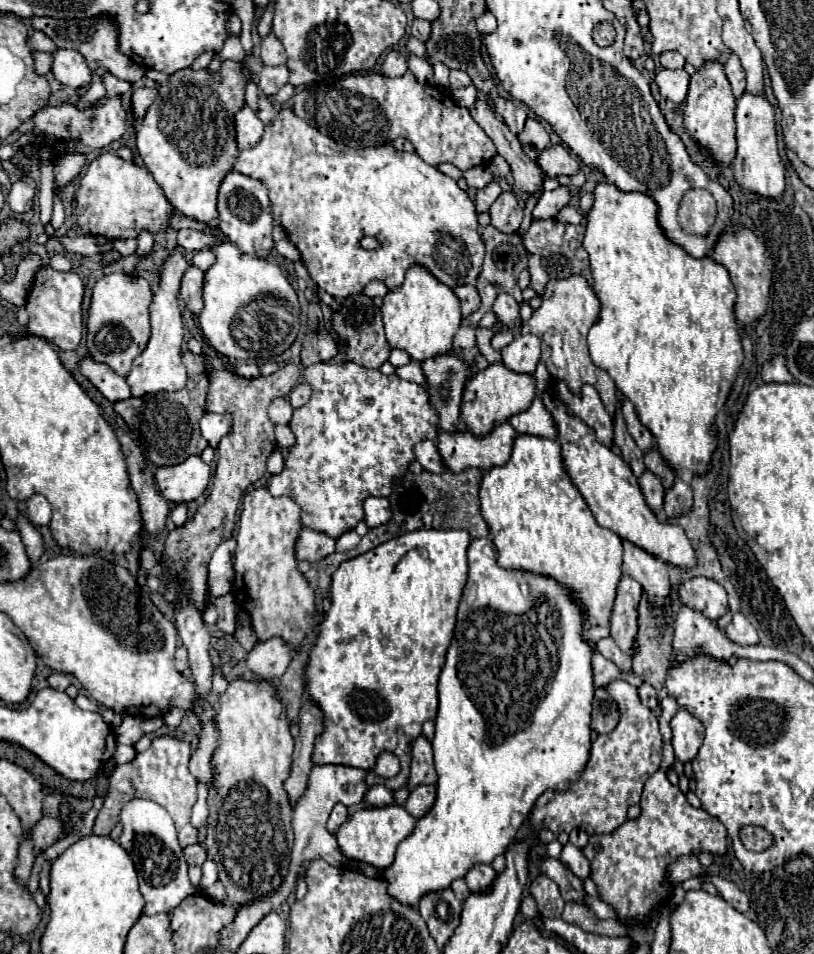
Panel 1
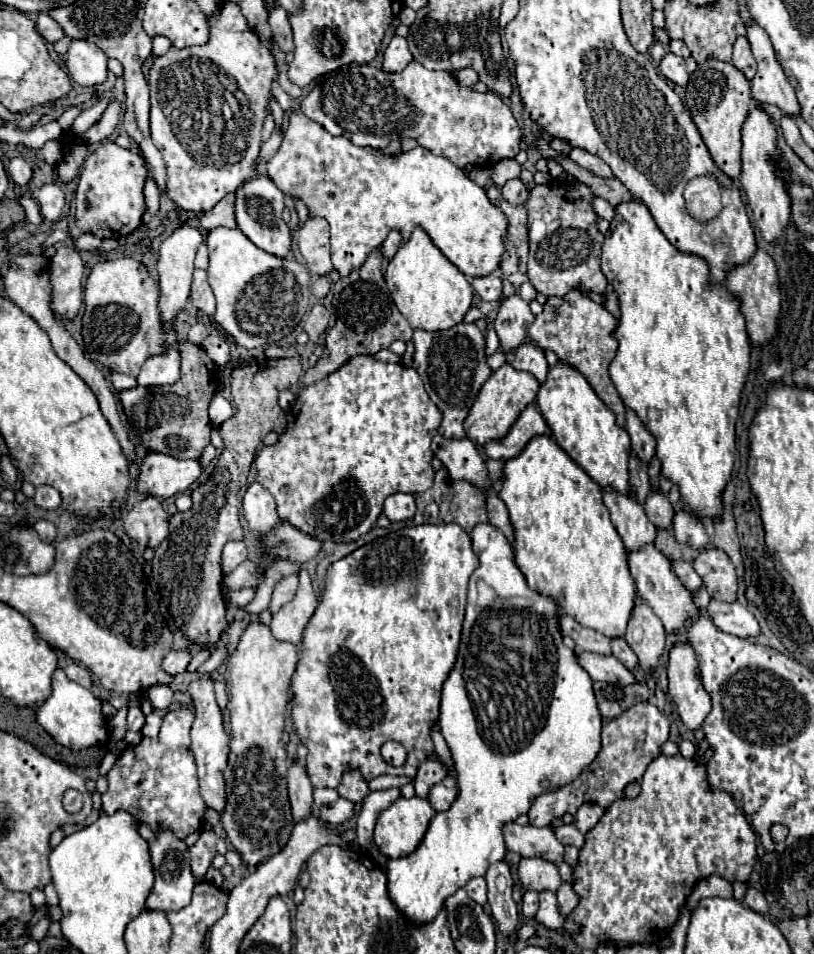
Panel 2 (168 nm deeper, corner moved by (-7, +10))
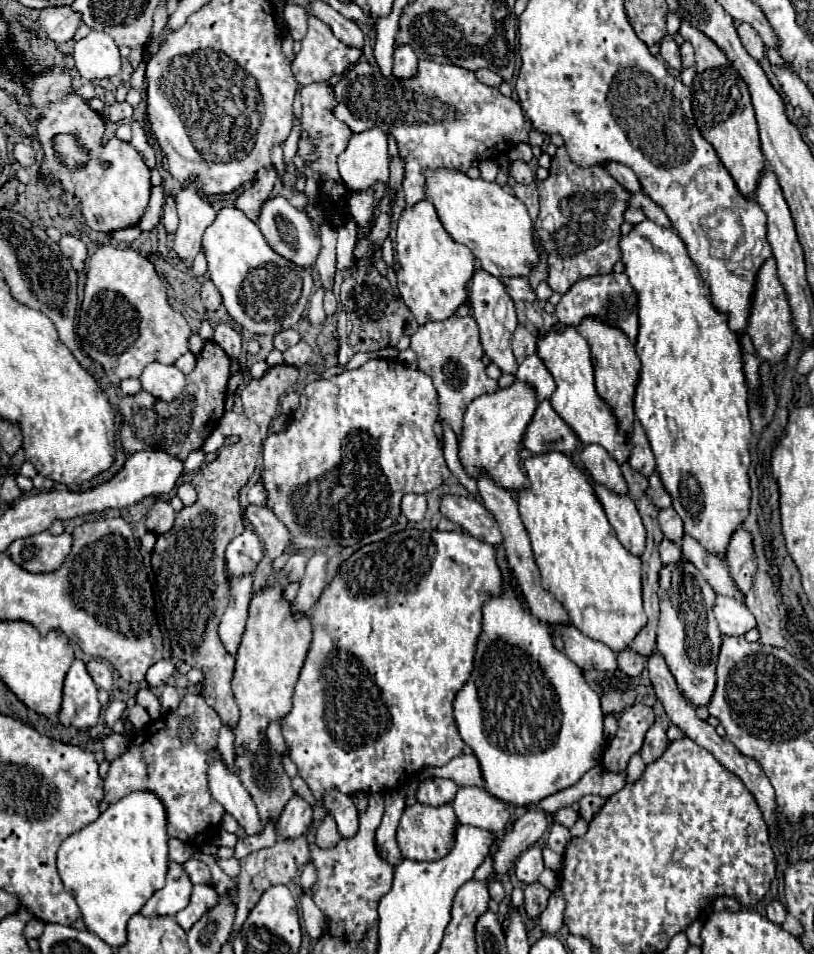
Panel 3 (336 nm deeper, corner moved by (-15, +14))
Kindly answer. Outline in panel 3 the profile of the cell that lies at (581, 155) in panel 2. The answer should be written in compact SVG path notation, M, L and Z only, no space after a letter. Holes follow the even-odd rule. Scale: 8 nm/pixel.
M605 162L603 168L625 188L625 190L641 190L641 184L639 184L639 178L635 176L635 172L623 164L617 164L617 162Z

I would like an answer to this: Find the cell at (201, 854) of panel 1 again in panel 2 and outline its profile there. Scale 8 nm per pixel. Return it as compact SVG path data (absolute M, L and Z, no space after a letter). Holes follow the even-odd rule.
M203 830L199 840L195 842L195 846L189 848L189 854L191 854L191 872L195 874L197 882L205 878L207 868L211 866L213 858L217 856L215 842L217 842L217 834L213 830Z

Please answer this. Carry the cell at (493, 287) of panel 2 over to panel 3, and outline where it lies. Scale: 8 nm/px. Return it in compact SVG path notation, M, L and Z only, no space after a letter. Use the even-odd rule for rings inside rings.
M503 278L503 286L507 290L507 294L517 302L517 300L525 300L525 302L533 302L535 294L529 288L527 278Z

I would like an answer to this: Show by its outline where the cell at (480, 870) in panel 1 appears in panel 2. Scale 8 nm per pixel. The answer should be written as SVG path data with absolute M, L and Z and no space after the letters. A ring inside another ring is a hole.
M495 862L489 866L485 880L487 880L487 888L489 888L491 916L497 922L499 932L505 938L509 938L519 928L517 904L511 898L511 888L513 888L511 870L505 862Z

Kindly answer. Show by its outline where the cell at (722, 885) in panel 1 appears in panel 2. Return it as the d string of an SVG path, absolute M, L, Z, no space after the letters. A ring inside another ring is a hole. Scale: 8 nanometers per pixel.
M749 888L749 890L747 890L747 894L745 894L745 904L747 904L751 910L759 912L759 914L767 914L767 912L769 912L769 904L767 904L765 896L763 896L759 890L755 890L755 888Z

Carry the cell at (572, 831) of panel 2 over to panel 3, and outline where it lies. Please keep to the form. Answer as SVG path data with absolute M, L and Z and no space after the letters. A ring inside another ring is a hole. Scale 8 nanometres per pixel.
M563 808L563 810L559 810L559 812L557 812L555 822L563 824L565 828L571 828L571 826L577 822L577 818L579 818L579 814L577 814L573 808Z

